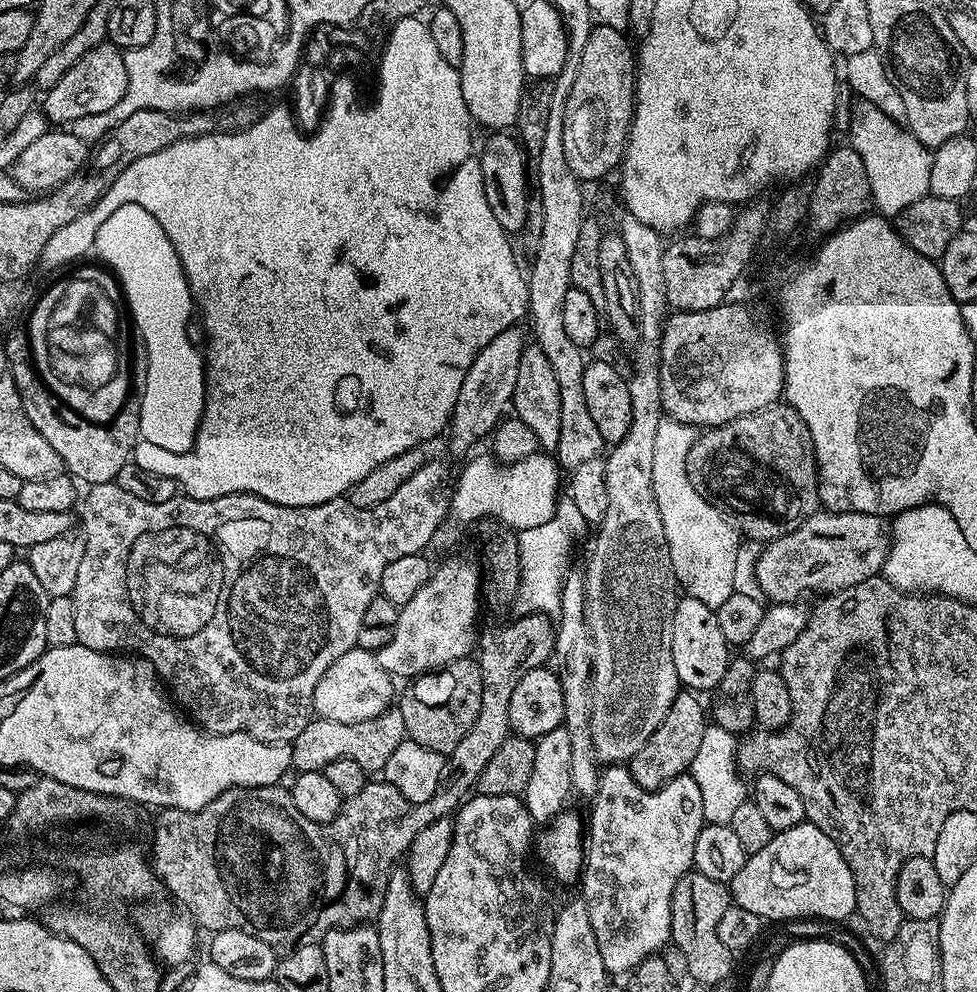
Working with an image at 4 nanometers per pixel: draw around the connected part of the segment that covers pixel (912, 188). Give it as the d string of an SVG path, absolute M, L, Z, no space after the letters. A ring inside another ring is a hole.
M857 99L855 103L850 114L849 145L862 158L875 211L885 218L895 218L906 206L929 195L933 155L911 132L883 114L872 102Z

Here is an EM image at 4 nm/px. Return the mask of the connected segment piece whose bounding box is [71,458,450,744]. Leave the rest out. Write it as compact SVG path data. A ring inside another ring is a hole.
M432 458L426 466L411 475L404 485L398 486L392 497L386 498L386 502L381 502L373 508L359 508L347 498L322 502L318 506L291 508L263 500L261 496L251 496L249 492L235 492L209 500L194 500L184 494L170 502L142 502L142 498L126 494L126 490L122 490L122 486L115 482L91 485L87 489L88 493L85 496L83 493L82 496L82 531L86 550L82 554L78 582L74 582L71 594L74 602L76 643L95 652L116 654L121 650L131 650L137 657L151 662L155 666L156 675L166 685L175 703L206 732L245 732L267 744L291 744L298 738L298 734L302 734L302 730L306 730L313 715L312 695L322 674L326 674L328 667L338 658L342 658L342 654L356 647L358 626L362 626L362 614L380 591L382 570L386 570L386 566L390 566L390 562L398 558L423 553L430 538L434 538L434 530L438 530L441 524L445 523L450 496L447 491L440 489L443 484L444 468L436 458Z

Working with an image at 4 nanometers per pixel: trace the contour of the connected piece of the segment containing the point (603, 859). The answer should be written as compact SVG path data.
M624 764L605 767L598 778L598 790L591 797L592 817L586 820L586 859L582 869L584 892L582 899L590 910L590 926L598 938L602 966L609 974L627 974L637 968L647 956L657 955L671 941L670 902L678 878L694 868L694 842L706 823L702 810L702 793L691 774L666 782L655 792L634 782Z

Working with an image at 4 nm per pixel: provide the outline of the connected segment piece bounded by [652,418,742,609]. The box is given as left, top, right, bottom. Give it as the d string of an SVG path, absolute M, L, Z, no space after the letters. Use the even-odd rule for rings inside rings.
M667 418L661 420L654 441L652 489L679 587L687 595L698 598L698 602L706 602L706 606L716 609L735 591L734 564L742 536L735 523L698 494L690 482L688 459L697 435L697 429L691 424Z

